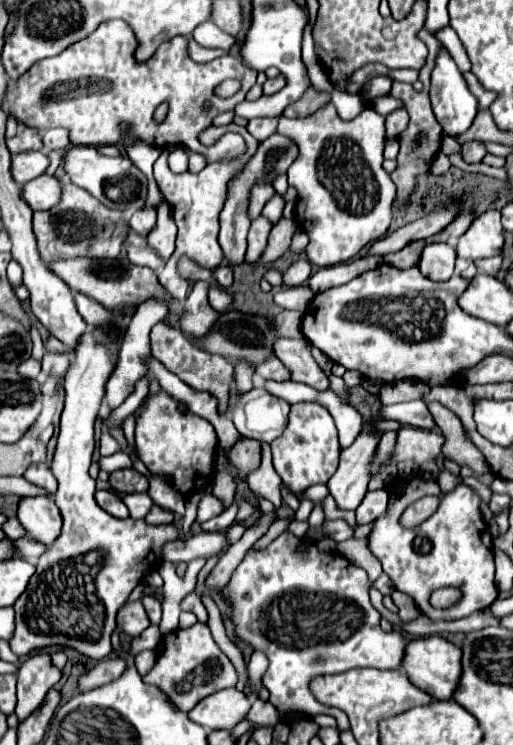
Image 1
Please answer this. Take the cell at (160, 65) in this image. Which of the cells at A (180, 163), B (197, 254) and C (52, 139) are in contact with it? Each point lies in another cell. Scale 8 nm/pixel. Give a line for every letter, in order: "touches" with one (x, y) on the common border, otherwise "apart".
A: touches (176, 147)
B: touches (226, 158)
C: touches (62, 129)

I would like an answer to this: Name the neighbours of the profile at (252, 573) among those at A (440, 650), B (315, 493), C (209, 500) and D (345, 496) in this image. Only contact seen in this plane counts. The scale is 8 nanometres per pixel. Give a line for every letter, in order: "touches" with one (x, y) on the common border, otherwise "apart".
A: touches (404, 653)
B: apart
C: apart
D: apart

